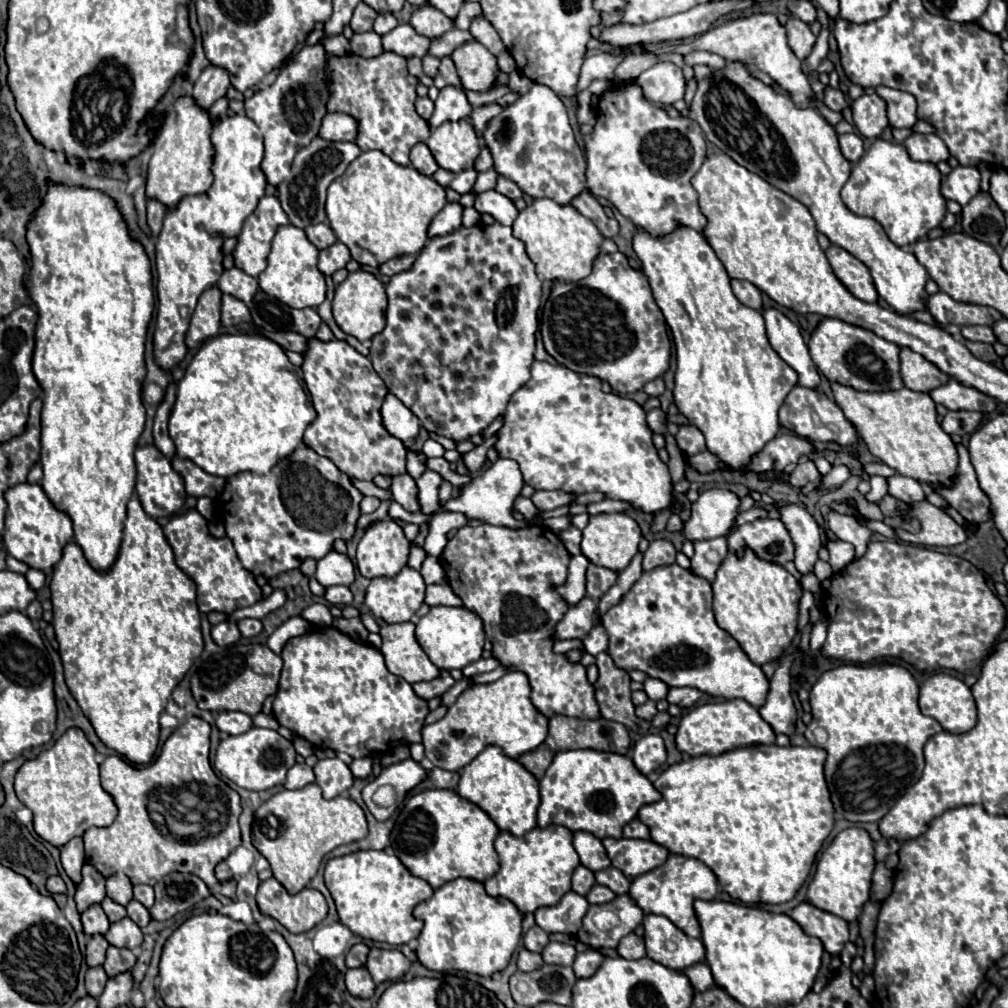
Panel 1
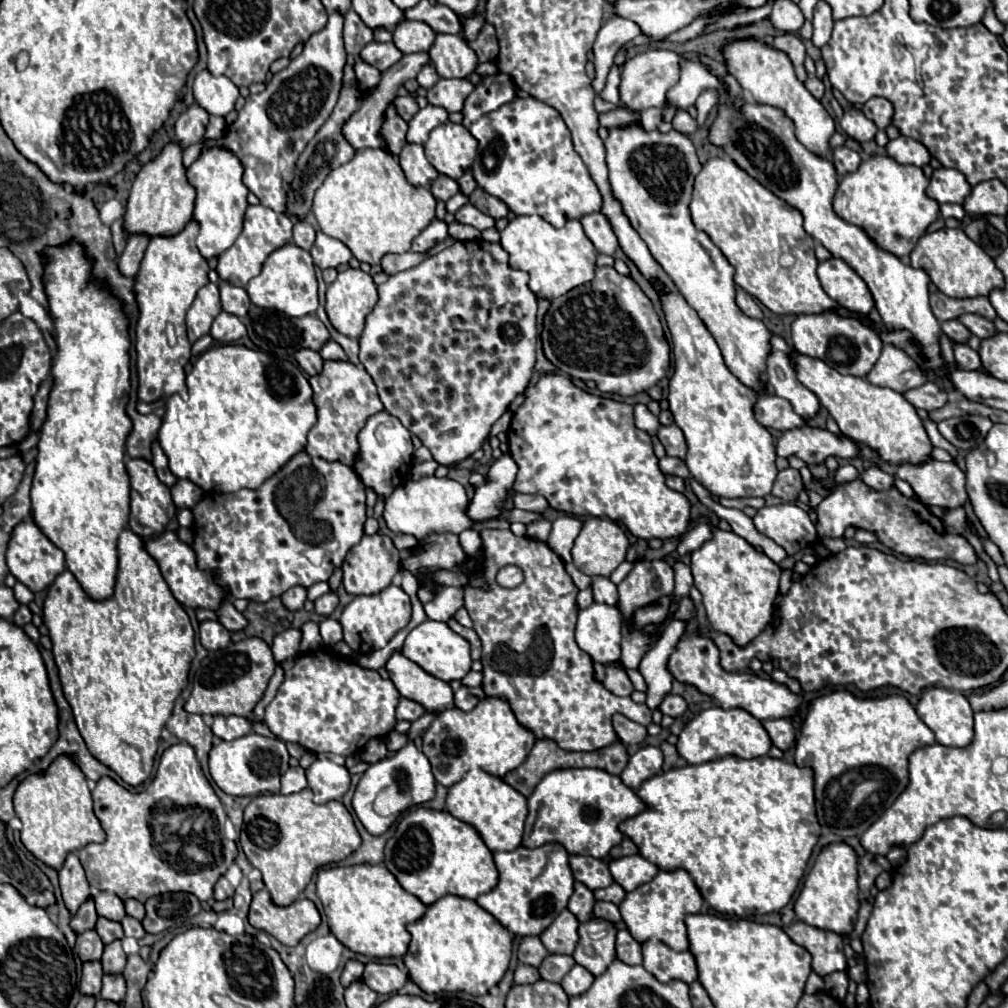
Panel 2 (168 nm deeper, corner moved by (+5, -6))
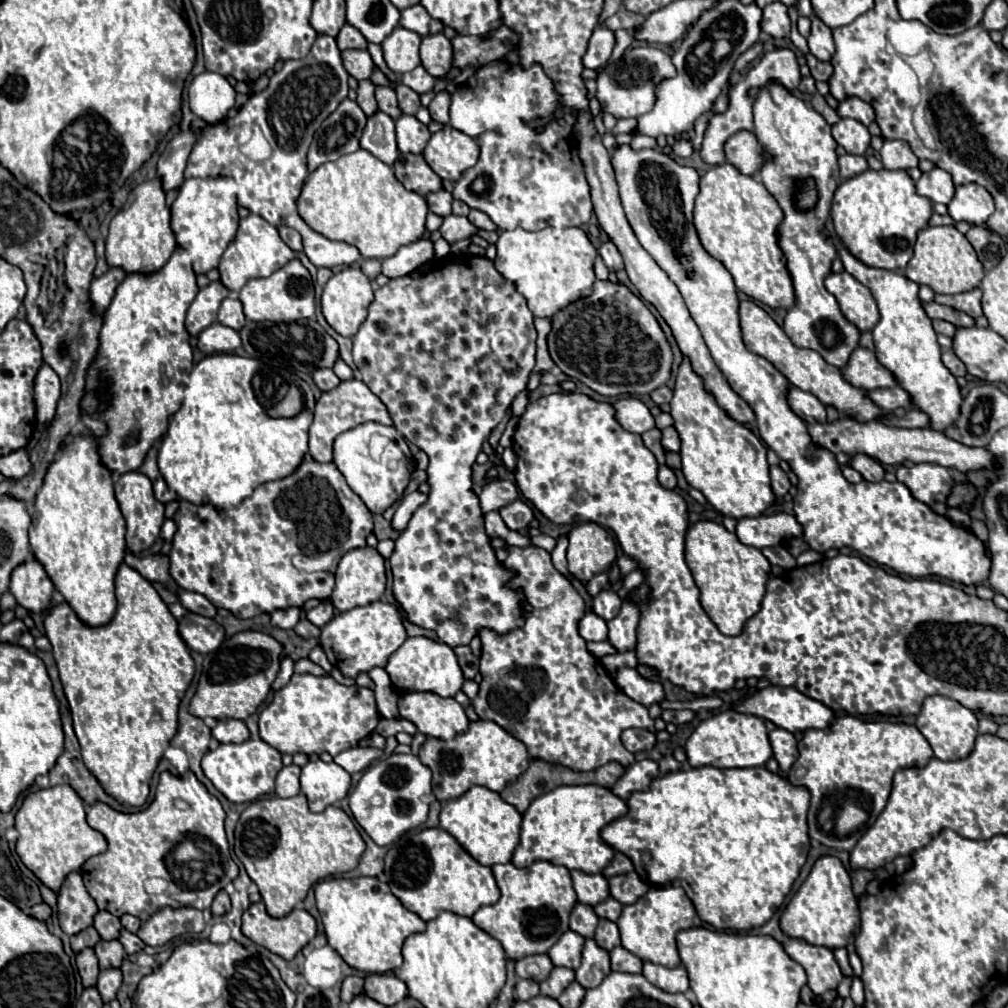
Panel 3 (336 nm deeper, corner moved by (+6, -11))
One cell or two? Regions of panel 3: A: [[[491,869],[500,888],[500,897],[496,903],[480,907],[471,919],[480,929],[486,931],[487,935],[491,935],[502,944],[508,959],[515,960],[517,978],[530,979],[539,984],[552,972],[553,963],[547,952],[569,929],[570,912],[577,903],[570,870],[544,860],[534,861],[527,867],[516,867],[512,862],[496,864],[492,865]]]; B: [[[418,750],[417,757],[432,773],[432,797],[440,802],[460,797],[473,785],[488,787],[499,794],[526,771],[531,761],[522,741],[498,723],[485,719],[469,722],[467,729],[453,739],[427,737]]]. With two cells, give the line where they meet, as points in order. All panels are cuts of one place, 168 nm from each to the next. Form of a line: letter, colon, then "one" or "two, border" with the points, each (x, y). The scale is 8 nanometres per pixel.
A: two, border (546, 954), (527, 954), (515, 960)
B: one

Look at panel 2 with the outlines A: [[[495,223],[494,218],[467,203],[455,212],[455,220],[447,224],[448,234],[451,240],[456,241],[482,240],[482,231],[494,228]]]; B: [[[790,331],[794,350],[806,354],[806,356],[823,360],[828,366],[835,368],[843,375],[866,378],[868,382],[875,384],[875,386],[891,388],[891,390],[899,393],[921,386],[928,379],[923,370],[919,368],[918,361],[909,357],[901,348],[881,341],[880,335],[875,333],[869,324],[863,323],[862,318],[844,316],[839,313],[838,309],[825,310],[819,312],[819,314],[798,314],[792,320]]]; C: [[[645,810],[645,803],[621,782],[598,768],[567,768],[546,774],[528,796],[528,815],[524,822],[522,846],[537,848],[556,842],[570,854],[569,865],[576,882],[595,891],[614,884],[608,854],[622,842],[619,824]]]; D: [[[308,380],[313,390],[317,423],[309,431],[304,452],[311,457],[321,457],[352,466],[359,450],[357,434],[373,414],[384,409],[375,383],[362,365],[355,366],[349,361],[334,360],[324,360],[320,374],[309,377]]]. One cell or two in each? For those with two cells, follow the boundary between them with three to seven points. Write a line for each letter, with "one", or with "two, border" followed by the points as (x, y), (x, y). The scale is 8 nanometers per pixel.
A: two, border (455, 220), (472, 225), (481, 231)
B: two, border (884, 343), (879, 350), (874, 364), (865, 377)
C: two, border (570, 855), (587, 855), (606, 859)
D: one

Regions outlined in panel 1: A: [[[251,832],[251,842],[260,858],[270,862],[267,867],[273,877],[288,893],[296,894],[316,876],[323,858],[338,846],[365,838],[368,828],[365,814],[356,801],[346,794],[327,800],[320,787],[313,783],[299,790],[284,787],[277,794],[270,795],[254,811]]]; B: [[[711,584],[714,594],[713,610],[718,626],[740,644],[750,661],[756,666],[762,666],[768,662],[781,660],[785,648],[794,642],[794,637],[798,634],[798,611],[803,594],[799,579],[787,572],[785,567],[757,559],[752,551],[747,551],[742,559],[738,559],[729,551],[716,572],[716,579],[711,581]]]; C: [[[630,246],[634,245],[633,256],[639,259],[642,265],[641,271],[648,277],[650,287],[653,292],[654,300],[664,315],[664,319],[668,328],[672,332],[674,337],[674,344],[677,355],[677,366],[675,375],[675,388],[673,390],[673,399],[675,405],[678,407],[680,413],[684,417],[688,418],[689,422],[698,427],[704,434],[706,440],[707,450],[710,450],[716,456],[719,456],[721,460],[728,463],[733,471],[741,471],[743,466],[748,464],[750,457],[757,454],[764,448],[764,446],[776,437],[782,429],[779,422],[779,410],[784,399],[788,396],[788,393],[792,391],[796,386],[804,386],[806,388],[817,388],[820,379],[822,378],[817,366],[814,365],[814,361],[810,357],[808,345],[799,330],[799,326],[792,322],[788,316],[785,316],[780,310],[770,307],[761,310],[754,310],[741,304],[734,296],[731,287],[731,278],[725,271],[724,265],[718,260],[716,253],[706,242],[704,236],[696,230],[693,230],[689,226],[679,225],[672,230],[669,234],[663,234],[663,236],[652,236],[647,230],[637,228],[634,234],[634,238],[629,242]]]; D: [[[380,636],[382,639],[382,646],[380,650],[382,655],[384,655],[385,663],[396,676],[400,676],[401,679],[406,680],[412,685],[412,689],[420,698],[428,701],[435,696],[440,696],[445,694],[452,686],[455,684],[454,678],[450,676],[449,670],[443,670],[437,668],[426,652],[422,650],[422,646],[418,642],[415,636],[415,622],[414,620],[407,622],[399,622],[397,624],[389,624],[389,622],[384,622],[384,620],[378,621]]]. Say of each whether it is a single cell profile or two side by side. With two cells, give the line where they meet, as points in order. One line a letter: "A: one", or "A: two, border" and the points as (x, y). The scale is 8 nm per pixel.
A: one
B: one
C: two, border (761, 310), (767, 340), (777, 355), (796, 372), (799, 384)
D: two, border (440, 669), (435, 677), (416, 681), (412, 685)

